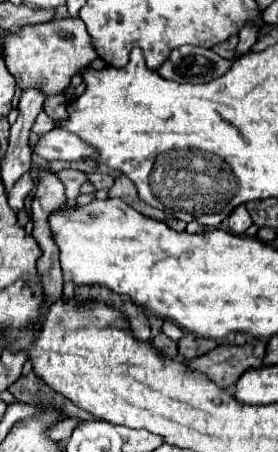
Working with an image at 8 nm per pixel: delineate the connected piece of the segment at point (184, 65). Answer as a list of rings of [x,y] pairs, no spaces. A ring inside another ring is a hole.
[[[178,47],[170,53],[168,61],[158,69],[164,79],[178,83],[208,83],[224,75],[234,61],[226,61],[212,49]]]

